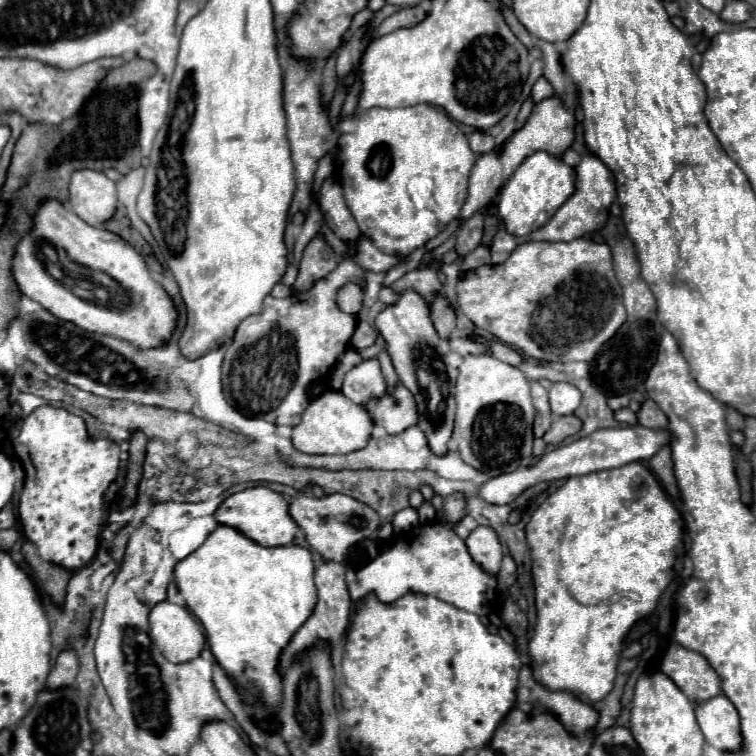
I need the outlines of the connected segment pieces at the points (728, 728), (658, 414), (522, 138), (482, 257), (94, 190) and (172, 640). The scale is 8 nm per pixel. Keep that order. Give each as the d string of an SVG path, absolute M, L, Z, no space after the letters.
M717 694L709 700L697 702L695 716L709 746L717 750L739 748L739 714L727 696Z
M645 400L645 402L641 404L641 410L639 410L639 414L637 414L637 420L639 420L641 426L653 428L653 430L657 430L657 428L667 428L667 424L669 424L665 412L663 412L653 400Z
M553 96L553 98L547 98L539 104L535 104L529 120L525 122L525 126L521 130L517 130L509 140L507 144L503 146L501 152L491 152L491 154L483 154L477 158L473 170L471 170L471 176L469 176L469 196L467 196L467 202L465 206L461 208L461 220L467 220L473 212L479 212L479 210L485 210L499 194L499 188L503 188L503 184L509 180L509 176L515 172L515 168L527 158L531 156L533 152L539 152L539 150L545 150L545 152L551 152L555 156L561 156L573 142L573 128L575 128L575 108L565 108L563 102Z
M477 246L473 252L469 252L463 260L461 260L461 270L463 272L469 272L477 266L483 266L483 264L491 264L489 260L489 250L485 246Z
M75 170L69 182L67 206L87 224L101 226L117 208L115 182L95 170Z
M163 600L153 606L149 614L149 626L151 640L173 664L189 662L201 656L207 646L201 624L183 606L173 602Z

